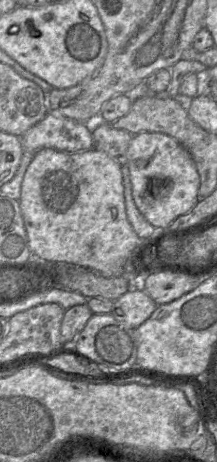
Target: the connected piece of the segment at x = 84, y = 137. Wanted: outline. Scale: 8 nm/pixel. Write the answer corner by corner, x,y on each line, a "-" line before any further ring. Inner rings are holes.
49,112
40,122
31,127
21,137
23,153
35,154
41,149
52,148
63,152
84,152
93,148
90,124
77,122

